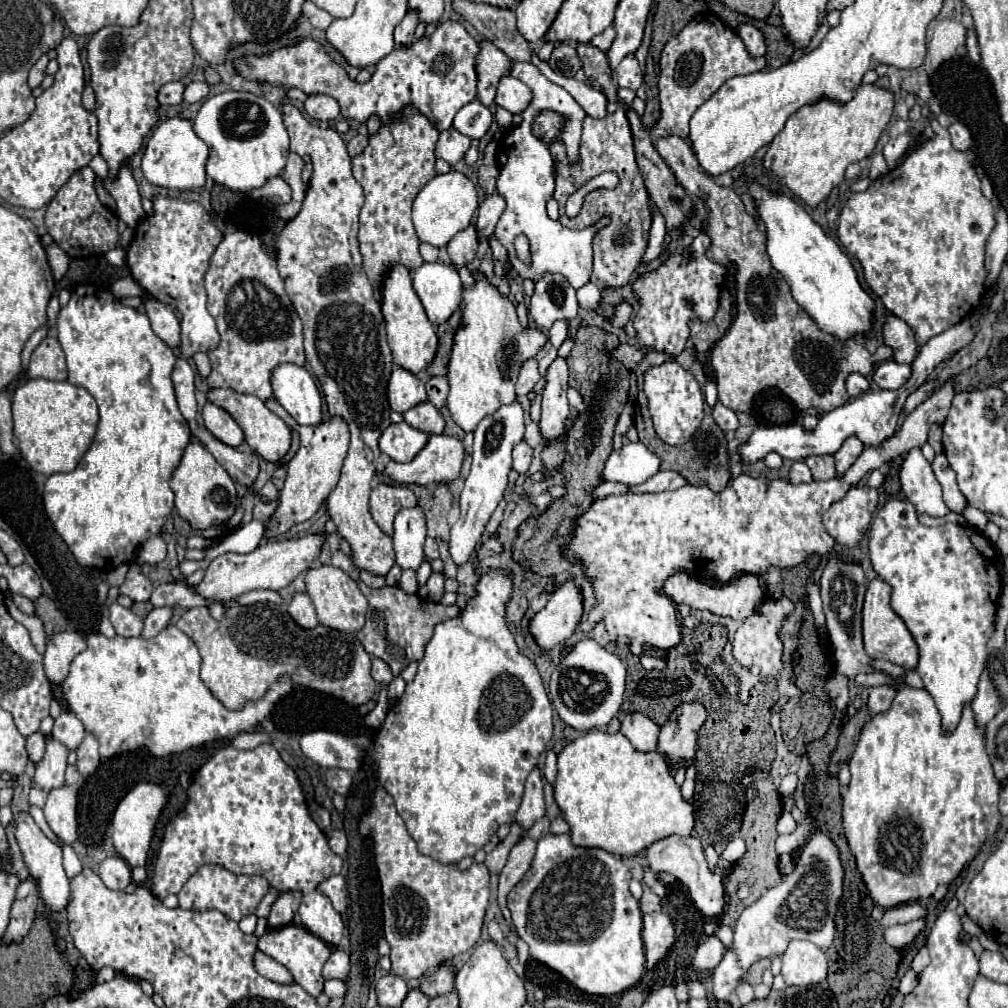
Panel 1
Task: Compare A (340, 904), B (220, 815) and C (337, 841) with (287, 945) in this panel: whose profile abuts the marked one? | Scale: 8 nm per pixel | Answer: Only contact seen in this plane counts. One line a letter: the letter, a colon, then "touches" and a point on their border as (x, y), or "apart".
A: apart
B: touches (317, 936)
C: apart

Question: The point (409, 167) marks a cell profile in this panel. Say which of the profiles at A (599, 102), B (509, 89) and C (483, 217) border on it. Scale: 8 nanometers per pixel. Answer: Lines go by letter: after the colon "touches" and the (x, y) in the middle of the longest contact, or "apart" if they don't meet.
A: apart
B: apart
C: apart

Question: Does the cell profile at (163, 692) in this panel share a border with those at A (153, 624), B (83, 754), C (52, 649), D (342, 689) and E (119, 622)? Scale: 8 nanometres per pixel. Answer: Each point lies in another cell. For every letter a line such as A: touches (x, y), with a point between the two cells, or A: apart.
A: touches (157, 634)
B: touches (98, 742)
C: touches (74, 658)
D: touches (212, 692)
E: touches (128, 637)

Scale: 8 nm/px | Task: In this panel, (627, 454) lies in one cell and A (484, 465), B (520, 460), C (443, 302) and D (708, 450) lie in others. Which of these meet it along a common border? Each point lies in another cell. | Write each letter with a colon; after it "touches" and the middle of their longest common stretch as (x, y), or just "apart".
A: apart
B: apart
C: apart
D: touches (652, 452)

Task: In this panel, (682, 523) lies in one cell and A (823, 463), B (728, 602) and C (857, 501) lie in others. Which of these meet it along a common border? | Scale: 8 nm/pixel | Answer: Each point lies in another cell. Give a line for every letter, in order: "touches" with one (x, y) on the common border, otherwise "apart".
A: touches (825, 479)
B: touches (670, 575)
C: touches (828, 509)

